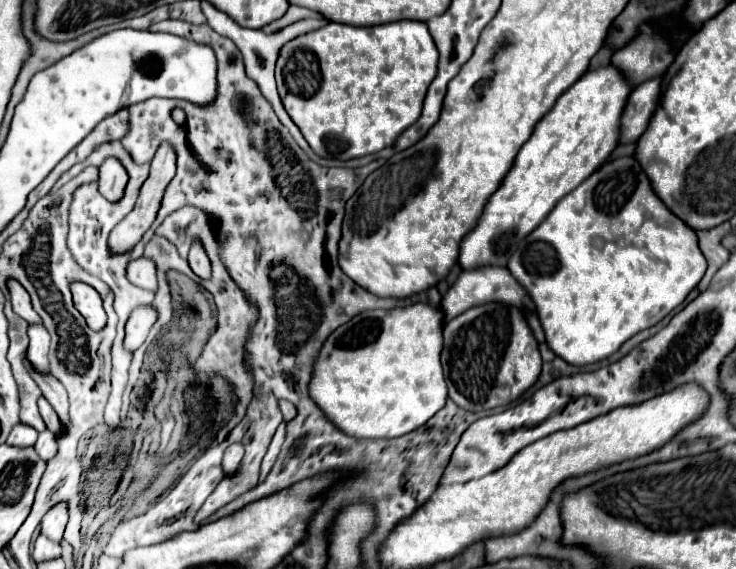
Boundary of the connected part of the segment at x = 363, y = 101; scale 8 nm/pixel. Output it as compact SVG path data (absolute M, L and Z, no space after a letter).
M394 21L372 27L328 23L322 29L288 41L276 61L276 85L284 109L298 125L314 153L328 159L354 159L390 147L422 111L428 85L436 77L438 49L424 21Z

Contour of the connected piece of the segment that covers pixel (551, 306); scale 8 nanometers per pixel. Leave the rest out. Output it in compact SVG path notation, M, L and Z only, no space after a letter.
M620 157L614 159L606 165L602 165L598 171L594 171L582 185L578 185L572 193L568 193L562 201L558 201L558 205L552 209L552 213L518 245L518 249L512 253L508 265L506 265L512 273L512 277L516 277L516 281L526 289L526 293L530 295L530 299L536 305L536 313L538 319L542 321L542 329L546 335L546 343L548 347L562 357L566 363L570 365L588 365L588 363L596 363L602 361L606 357L610 357L612 353L616 353L620 349L620 345L624 341L628 341L632 335L636 335L638 331L644 331L652 325L656 325L660 319L664 319L674 307L678 307L686 295L698 285L698 281L702 279L704 271L706 271L706 259L702 257L700 249L698 249L698 241L696 241L696 233L690 231L682 221L678 221L676 215L672 215L664 203L654 195L648 177L642 173L638 161L634 157Z

